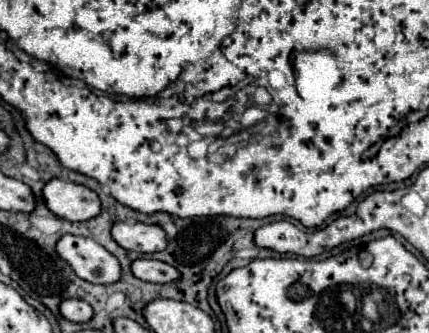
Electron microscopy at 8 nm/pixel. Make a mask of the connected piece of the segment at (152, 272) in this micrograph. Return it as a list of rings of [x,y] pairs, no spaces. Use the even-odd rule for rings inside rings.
[[[136,259],[132,261],[130,269],[136,279],[150,281],[150,283],[170,283],[180,277],[180,273],[172,265],[154,259]]]

